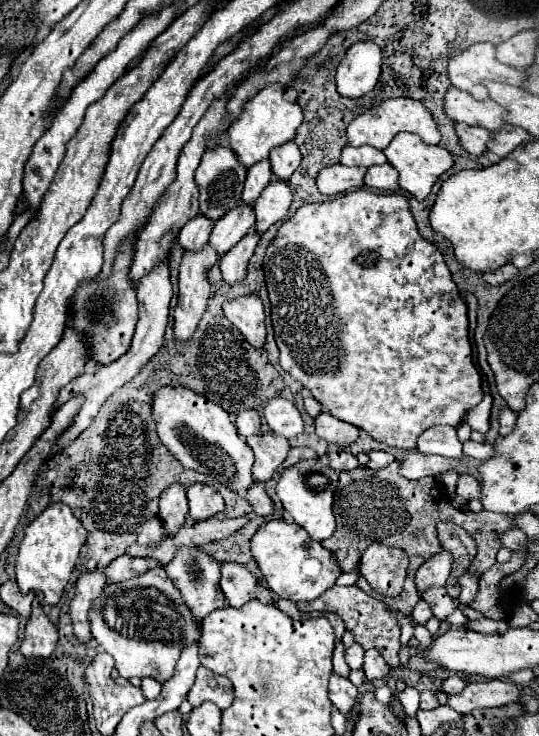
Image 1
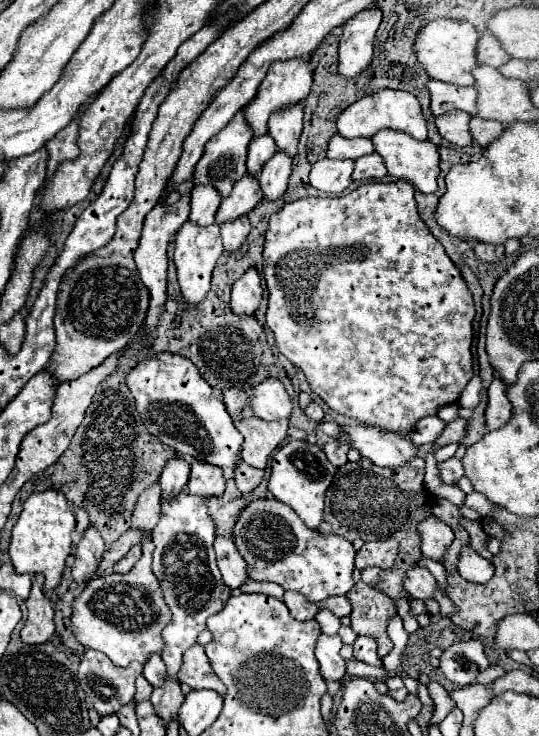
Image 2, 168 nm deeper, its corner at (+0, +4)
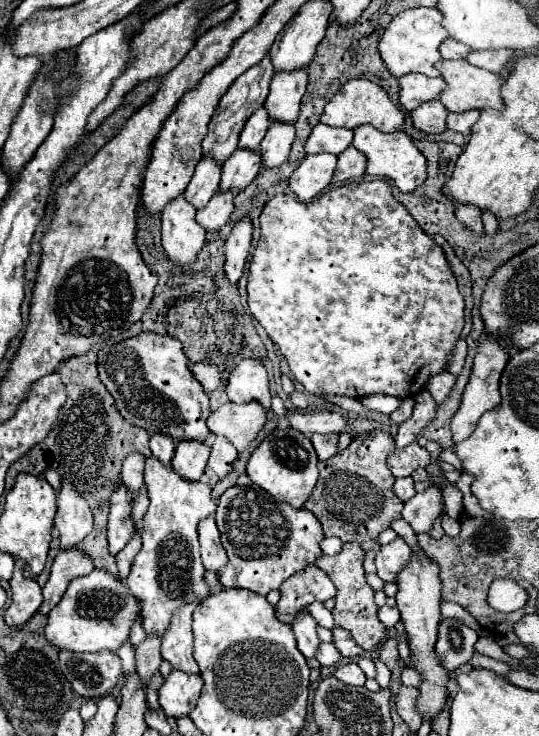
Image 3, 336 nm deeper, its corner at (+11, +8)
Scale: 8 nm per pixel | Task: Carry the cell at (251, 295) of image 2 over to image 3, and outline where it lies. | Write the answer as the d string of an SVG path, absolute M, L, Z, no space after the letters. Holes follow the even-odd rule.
M244 216L242 220L236 222L236 226L232 228L232 232L226 238L226 276L230 282L238 282L242 272L244 272L244 264L246 264L246 256L250 250L250 240L252 240L252 220L250 216Z

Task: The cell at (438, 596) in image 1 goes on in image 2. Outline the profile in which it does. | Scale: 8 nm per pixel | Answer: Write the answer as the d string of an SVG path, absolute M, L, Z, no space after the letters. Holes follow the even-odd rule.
M415 566L407 572L403 586L411 594L411 598L419 598L419 600L429 600L437 592L435 578L427 568L421 568L421 566Z

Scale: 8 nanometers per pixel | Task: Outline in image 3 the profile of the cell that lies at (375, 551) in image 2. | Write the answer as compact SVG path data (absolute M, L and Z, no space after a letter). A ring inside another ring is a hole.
M350 542L350 544L342 546L340 554L336 554L336 556L320 556L320 560L316 560L316 564L332 578L332 582L336 586L338 602L336 602L336 606L332 610L336 626L346 628L360 648L372 650L374 646L378 646L382 640L388 638L388 630L376 616L378 606L372 602L374 590L368 586L368 582L364 578L362 560L364 560L364 552L360 550L358 544Z

